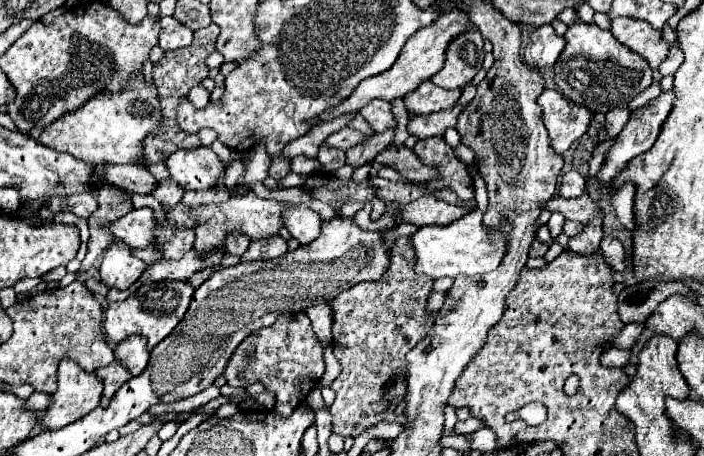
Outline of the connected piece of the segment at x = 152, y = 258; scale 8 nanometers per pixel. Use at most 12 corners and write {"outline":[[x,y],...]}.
{"outline":[[156,240],[142,250],[130,250],[148,266],[158,262],[162,254],[156,248]]}

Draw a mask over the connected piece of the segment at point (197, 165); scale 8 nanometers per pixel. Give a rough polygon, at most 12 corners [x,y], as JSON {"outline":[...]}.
{"outline":[[206,146],[166,158],[186,190],[214,188],[226,172]]}

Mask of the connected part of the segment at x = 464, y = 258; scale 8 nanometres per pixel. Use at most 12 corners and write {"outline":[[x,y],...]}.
{"outline":[[484,180],[476,210],[412,236],[416,272],[430,278],[496,270],[508,250],[486,228]]}

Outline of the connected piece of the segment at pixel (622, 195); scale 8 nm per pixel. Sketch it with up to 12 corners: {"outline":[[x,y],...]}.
{"outline":[[624,182],[614,196],[616,218],[634,228],[634,184]]}

